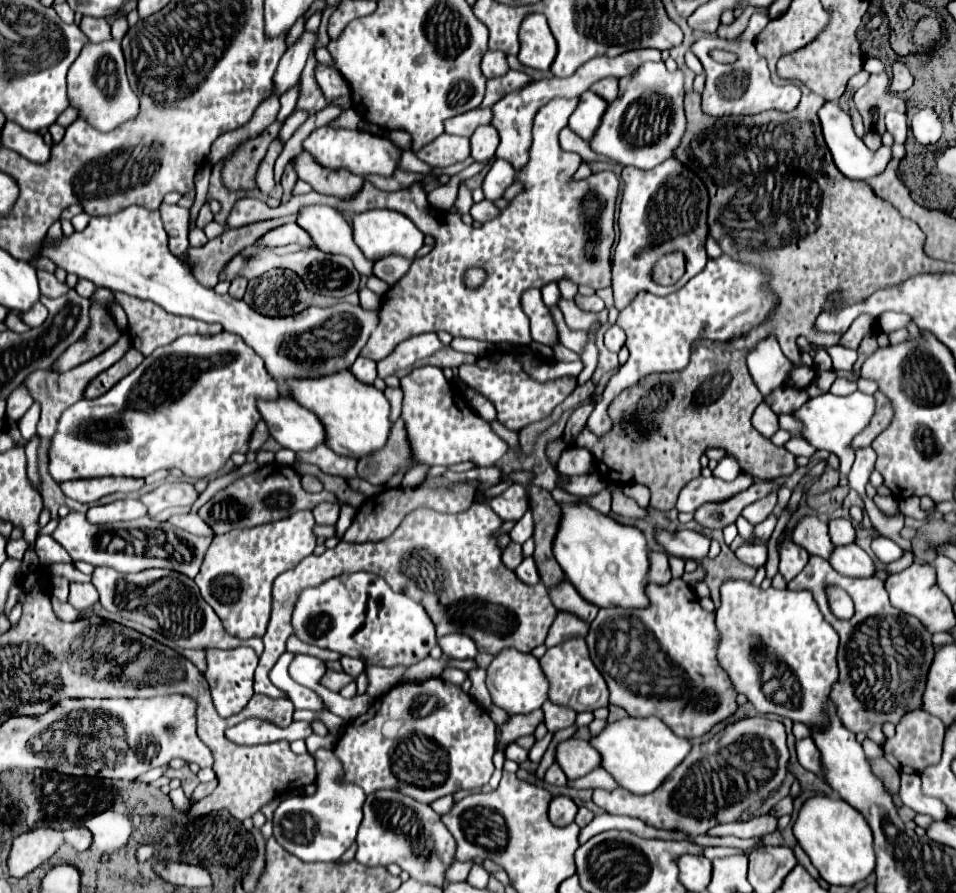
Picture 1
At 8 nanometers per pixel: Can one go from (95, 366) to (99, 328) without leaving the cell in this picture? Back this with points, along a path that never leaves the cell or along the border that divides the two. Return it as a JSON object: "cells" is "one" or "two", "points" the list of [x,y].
{"cells":"two","points":[[50,370],[56,373],[63,373],[83,365],[91,360],[91,358],[96,358],[99,354],[105,353],[105,350],[113,347],[122,333]]}

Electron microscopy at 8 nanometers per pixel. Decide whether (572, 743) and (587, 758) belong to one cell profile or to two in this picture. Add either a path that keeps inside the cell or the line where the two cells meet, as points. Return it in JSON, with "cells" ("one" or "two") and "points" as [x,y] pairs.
{"cells":"one","points":[[575,756]]}

